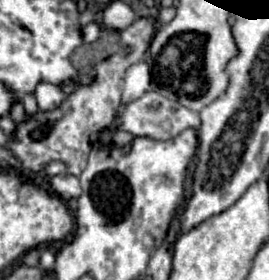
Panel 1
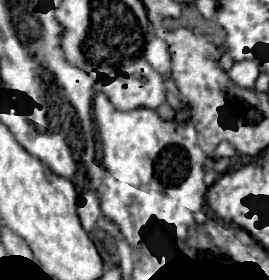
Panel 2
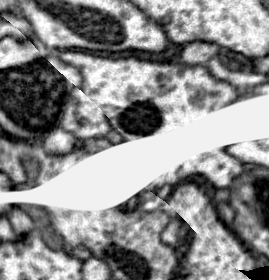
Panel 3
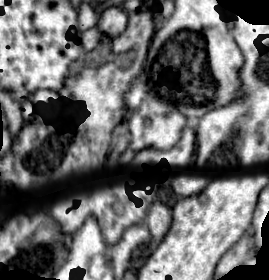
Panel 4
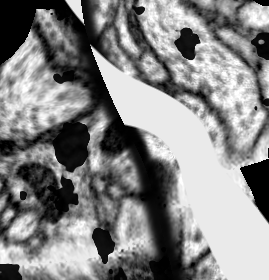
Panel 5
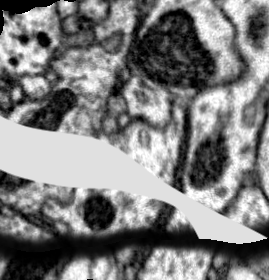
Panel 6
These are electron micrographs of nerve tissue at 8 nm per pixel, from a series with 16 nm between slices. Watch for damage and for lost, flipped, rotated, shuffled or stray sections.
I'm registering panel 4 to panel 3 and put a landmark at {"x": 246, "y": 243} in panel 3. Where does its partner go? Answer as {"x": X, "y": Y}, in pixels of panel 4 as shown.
{"x": 7, "y": 226}

